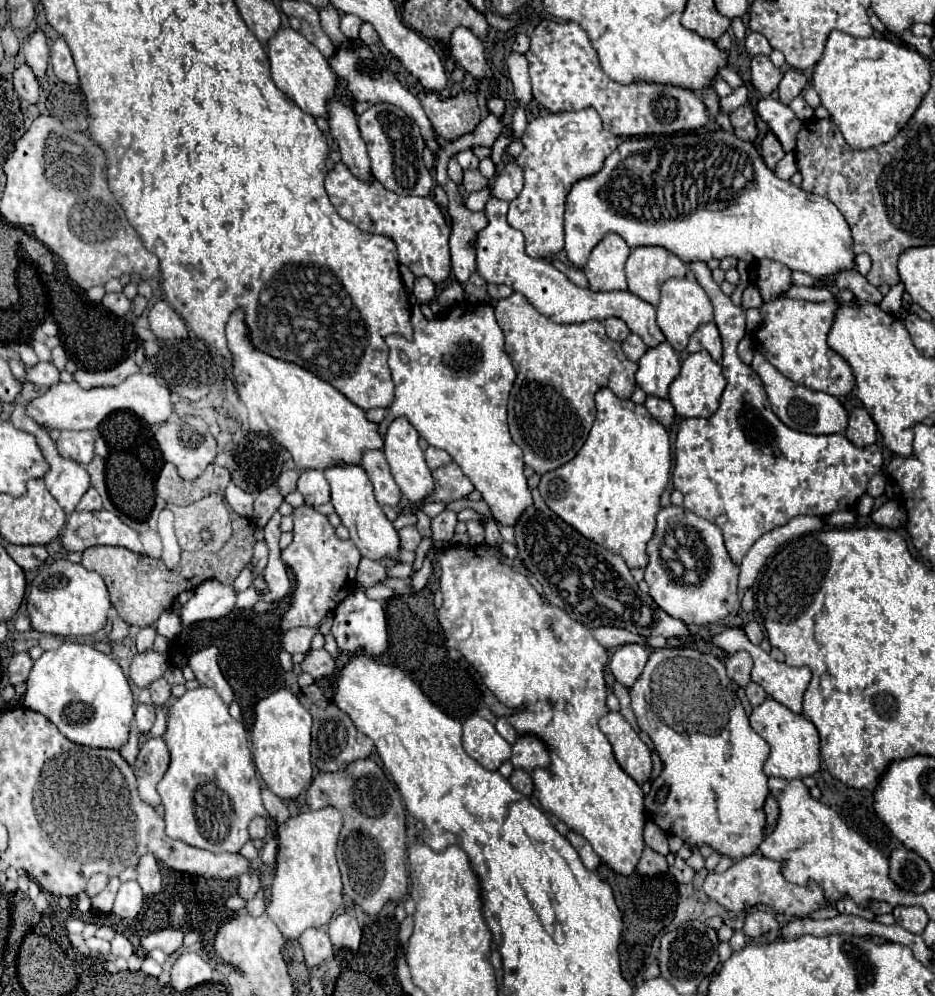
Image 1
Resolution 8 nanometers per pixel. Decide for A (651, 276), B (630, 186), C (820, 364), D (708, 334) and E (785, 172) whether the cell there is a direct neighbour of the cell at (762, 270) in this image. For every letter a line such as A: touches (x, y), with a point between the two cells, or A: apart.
A: apart
B: touches (778, 262)
C: touches (773, 300)
D: apart
E: apart

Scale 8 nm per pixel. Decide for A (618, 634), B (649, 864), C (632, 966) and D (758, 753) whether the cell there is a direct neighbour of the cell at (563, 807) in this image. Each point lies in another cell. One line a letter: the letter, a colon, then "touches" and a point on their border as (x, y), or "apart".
A: touches (599, 642)
B: touches (640, 857)
C: touches (614, 870)
D: touches (646, 807)

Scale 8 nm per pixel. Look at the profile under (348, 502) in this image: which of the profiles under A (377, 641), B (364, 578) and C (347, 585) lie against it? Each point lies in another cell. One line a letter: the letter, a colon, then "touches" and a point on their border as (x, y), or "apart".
A: apart
B: touches (369, 558)
C: touches (355, 546)

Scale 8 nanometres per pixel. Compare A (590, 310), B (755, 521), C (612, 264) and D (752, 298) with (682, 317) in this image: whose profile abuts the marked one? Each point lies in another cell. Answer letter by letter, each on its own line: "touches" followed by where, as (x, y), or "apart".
A: touches (658, 325)
B: touches (706, 294)
C: apart
D: apart

